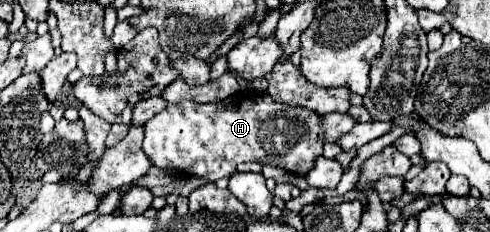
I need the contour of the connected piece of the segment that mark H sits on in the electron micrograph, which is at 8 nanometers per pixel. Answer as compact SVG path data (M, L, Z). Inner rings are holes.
M266 93L234 95L222 103L206 105L182 101L168 105L146 121L142 151L158 169L180 169L186 175L196 175L206 181L228 177L246 161L258 161L288 171L290 151L290 161L298 169L294 175L306 175L314 165L314 159L322 155L322 125L320 115L302 107L274 103Z

